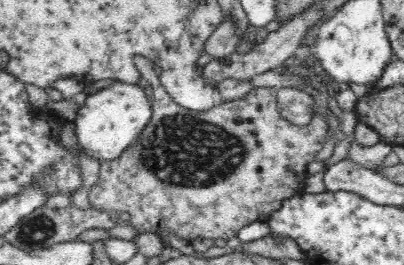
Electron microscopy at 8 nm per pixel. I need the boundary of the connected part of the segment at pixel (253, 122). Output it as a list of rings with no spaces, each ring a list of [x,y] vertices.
[[[134,55],[133,63],[140,72],[143,79],[147,80],[153,89],[153,99],[151,102],[151,119],[145,129],[141,131],[136,141],[125,151],[123,155],[116,160],[100,163],[100,175],[95,184],[88,191],[89,204],[91,208],[105,212],[109,221],[121,225],[130,226],[138,234],[155,233],[166,242],[167,237],[172,234],[177,238],[185,239],[192,243],[196,238],[223,239],[228,241],[231,237],[237,237],[239,230],[253,221],[268,220],[275,209],[281,207],[281,201],[289,199],[290,196],[300,194],[305,187],[307,165],[311,163],[315,156],[324,149],[326,143],[325,135],[327,134],[327,120],[321,114],[311,113],[311,121],[307,125],[295,125],[281,115],[281,110],[277,101],[274,89],[271,87],[257,87],[250,89],[241,99],[229,100],[228,102],[218,102],[206,112],[194,112],[185,109],[183,106],[175,103],[167,90],[163,88],[159,76],[156,75],[154,63],[146,59],[143,55]]]

